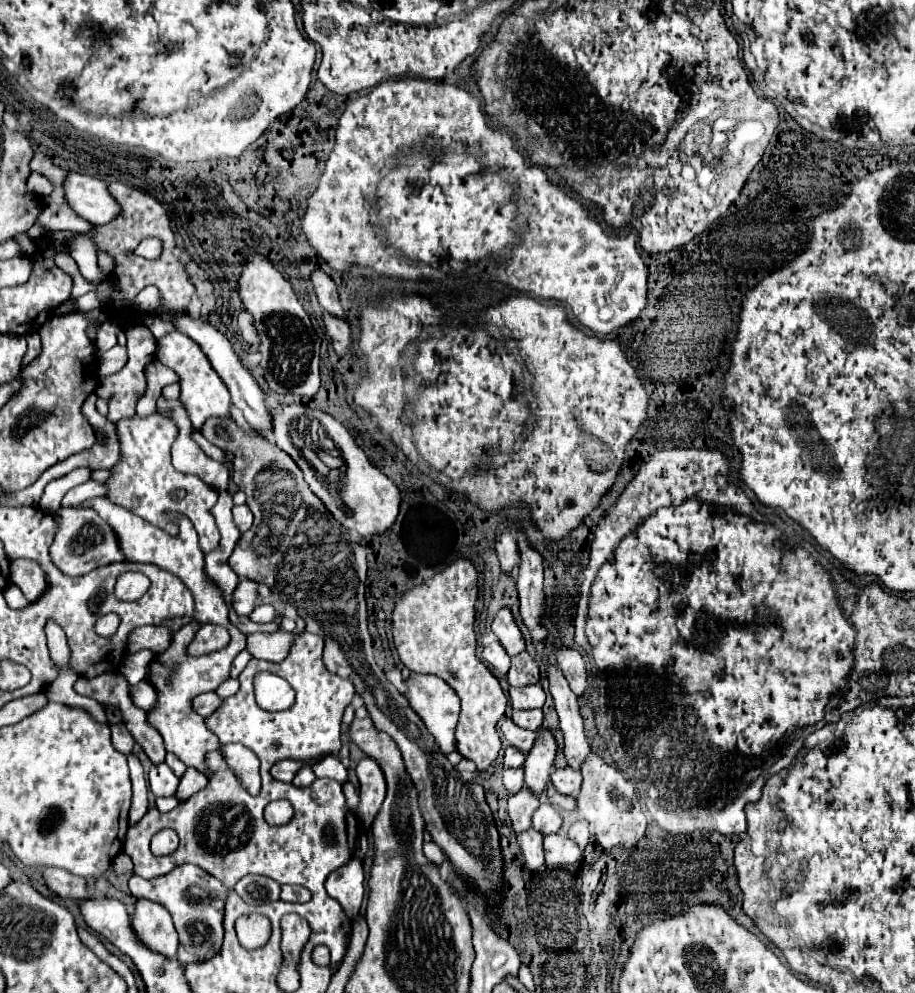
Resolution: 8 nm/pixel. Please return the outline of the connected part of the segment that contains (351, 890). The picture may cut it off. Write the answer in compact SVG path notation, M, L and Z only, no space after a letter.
M352 857L350 863L344 863L338 871L332 871L326 879L326 891L330 897L340 901L350 919L356 919L364 897L362 861Z

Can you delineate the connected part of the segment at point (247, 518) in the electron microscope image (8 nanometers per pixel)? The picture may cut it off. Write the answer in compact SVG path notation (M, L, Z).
M234 505L232 515L234 515L236 527L238 527L242 533L250 529L250 525L252 525L252 513L250 513L250 509L248 509L246 505Z

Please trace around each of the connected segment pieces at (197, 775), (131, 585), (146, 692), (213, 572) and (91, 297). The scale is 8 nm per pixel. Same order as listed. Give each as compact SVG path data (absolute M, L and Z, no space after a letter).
M188 767L186 773L180 778L175 795L179 802L184 801L194 793L198 793L204 785L206 785L206 777L200 771L194 771L194 767Z
M128 571L128 573L122 573L116 581L116 597L120 601L136 601L144 595L148 587L150 587L150 579L146 575Z
M140 681L136 687L130 687L130 695L132 695L134 705L144 709L144 711L150 711L150 707L154 707L156 691L154 691L154 687L150 683Z
M220 543L218 549L214 549L212 553L206 555L206 573L210 579L214 579L222 587L228 605L232 599L234 585L238 585L238 575L234 575L234 571L230 571L230 565L228 565L228 557L230 557L234 545L236 543Z
M90 291L90 293L86 293L84 297L80 297L78 299L78 303L76 303L76 307L78 307L78 311L82 311L82 313L86 313L86 311L92 311L92 309L96 309L100 305L100 301L98 301L98 295L96 295L96 291Z

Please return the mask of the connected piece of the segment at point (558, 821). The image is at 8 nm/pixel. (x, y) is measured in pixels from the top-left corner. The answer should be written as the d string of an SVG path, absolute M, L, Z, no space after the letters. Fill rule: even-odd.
M544 803L544 805L540 805L540 807L536 809L536 813L532 815L532 825L534 825L534 829L540 831L542 835L558 833L560 827L562 827L562 817L560 817L560 813L558 813L552 805Z

